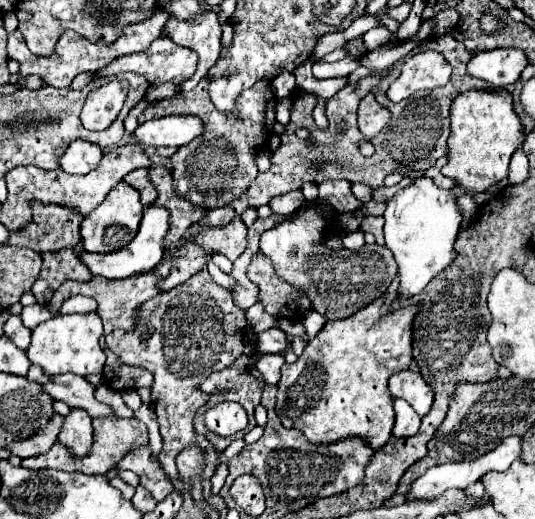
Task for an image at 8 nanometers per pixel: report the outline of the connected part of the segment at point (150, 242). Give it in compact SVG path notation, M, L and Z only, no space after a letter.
M148 205L144 209L142 221L140 221L140 229L136 233L136 237L120 251L112 251L106 255L100 253L84 253L80 259L82 263L92 271L92 275L100 275L106 279L126 279L130 275L138 275L138 273L148 273L152 271L164 257L164 237L168 233L168 211L160 205Z

